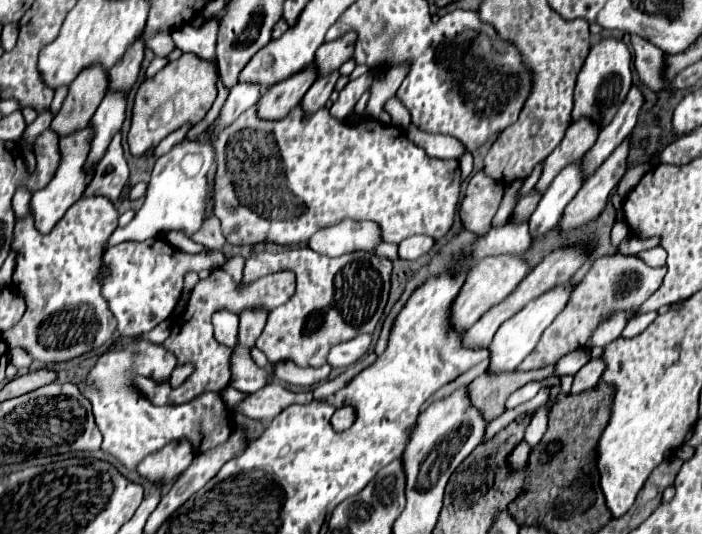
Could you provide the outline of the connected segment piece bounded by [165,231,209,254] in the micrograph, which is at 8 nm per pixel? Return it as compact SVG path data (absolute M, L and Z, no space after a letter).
M173 231L167 233L165 239L171 246L190 254L197 254L203 250L209 250L205 246L193 242L189 237L185 235L184 232Z

